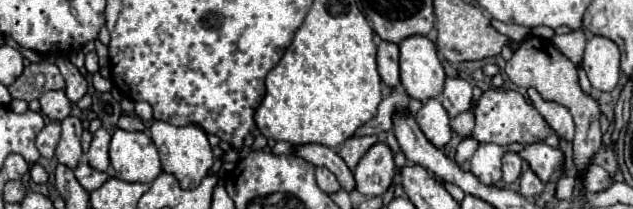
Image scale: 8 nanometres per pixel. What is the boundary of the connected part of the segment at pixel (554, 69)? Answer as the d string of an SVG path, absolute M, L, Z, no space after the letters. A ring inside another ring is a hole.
M529 35L525 41L519 43L513 57L507 61L505 73L517 87L535 87L543 95L543 99L557 101L571 111L571 115L575 119L575 127L577 127L575 139L573 139L575 165L577 165L577 173L581 173L591 163L591 157L597 153L597 149L601 147L601 129L599 129L601 111L599 111L597 99L593 99L589 93L581 91L575 63L569 61L559 49L555 49L555 45L551 41Z

